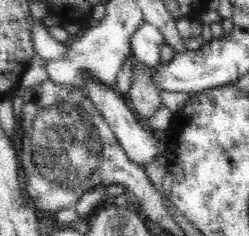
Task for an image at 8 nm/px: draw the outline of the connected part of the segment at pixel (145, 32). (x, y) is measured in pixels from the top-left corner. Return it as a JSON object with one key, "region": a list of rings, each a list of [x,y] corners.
{"region":[[[147,22],[139,26],[131,38],[130,54],[153,68],[160,62],[160,50],[164,44],[164,37],[160,30]]]}

